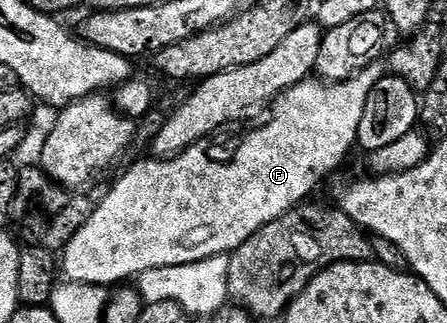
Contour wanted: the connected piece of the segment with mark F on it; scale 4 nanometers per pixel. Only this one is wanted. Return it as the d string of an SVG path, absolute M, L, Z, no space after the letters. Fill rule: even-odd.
M372 64L365 67L360 74L355 75L354 78L347 78L344 82L332 82L328 84L323 80L308 80L306 82L298 82L293 88L289 88L286 94L279 95L278 98L274 99L273 107L275 106L275 115L272 116L271 119L268 120L267 123L264 124L260 130L255 130L251 135L248 136L247 139L244 140L243 143L239 146L239 151L236 152L235 155L232 156L231 162L207 162L207 150L206 145L200 144L197 146L191 146L187 150L182 150L181 153L175 155L173 158L157 158L154 156L148 156L144 162L135 162L131 167L128 168L127 171L124 172L123 175L120 176L119 179L116 180L115 183L111 186L111 191L108 192L107 195L104 196L103 199L98 199L95 210L89 215L87 218L87 223L78 230L77 233L73 236L73 240L69 240L69 244L65 247L61 254L61 274L67 282L84 282L85 284L89 284L90 286L106 286L108 288L114 287L116 284L123 284L126 278L131 278L131 280L138 279L139 275L144 274L147 270L152 270L153 268L165 268L166 266L180 266L181 264L193 264L194 262L200 262L201 260L205 260L206 258L211 258L215 254L225 254L230 255L236 248L238 248L241 244L245 244L245 240L249 240L249 236L253 236L253 232L257 232L264 226L265 224L269 224L273 220L277 220L281 216L285 216L291 210L295 209L296 206L306 203L308 201L307 198L311 193L314 192L315 189L318 188L319 185L323 182L323 177L326 176L330 170L335 170L339 165L343 162L343 157L346 156L347 153L351 150L351 145L354 147L359 140L359 125L361 124L361 116L365 112L365 104L367 103L367 97L370 96L372 88L378 84L381 71L377 68L378 65Z

